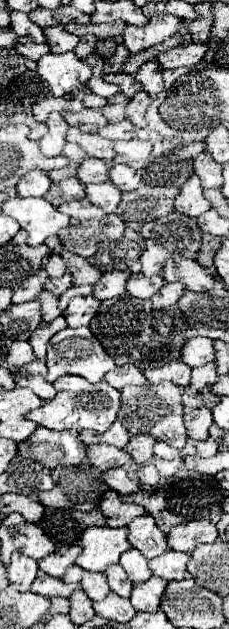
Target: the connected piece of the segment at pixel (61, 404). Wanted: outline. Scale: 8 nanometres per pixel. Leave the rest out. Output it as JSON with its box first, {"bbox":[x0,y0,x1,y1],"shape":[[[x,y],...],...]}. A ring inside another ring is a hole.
{"bbox":[24,375,120,433],"shape":[[[70,375],[70,377],[56,379],[54,389],[56,389],[54,399],[46,401],[42,407],[30,411],[24,417],[30,419],[30,421],[34,421],[40,427],[46,427],[46,429],[52,429],[52,431],[94,429],[96,433],[102,433],[102,431],[106,431],[114,423],[116,413],[120,409],[120,391],[116,391],[108,383],[100,381],[100,383],[92,385],[86,379]]]}

